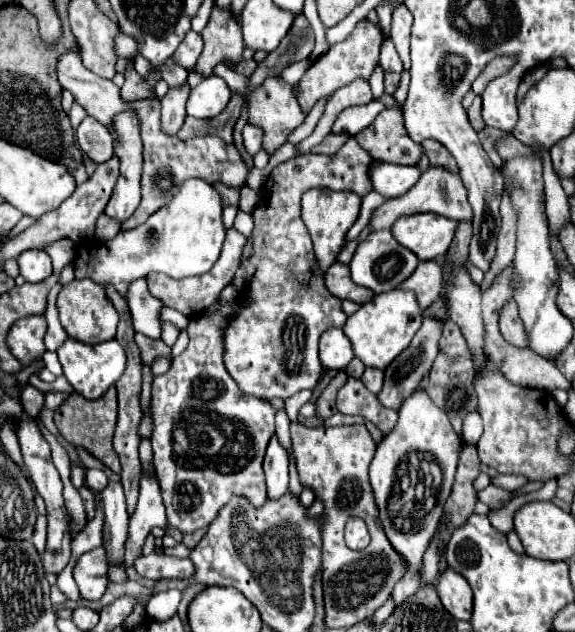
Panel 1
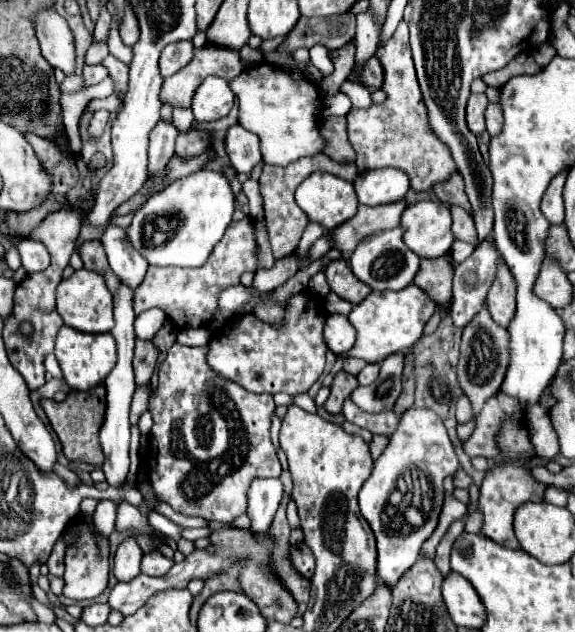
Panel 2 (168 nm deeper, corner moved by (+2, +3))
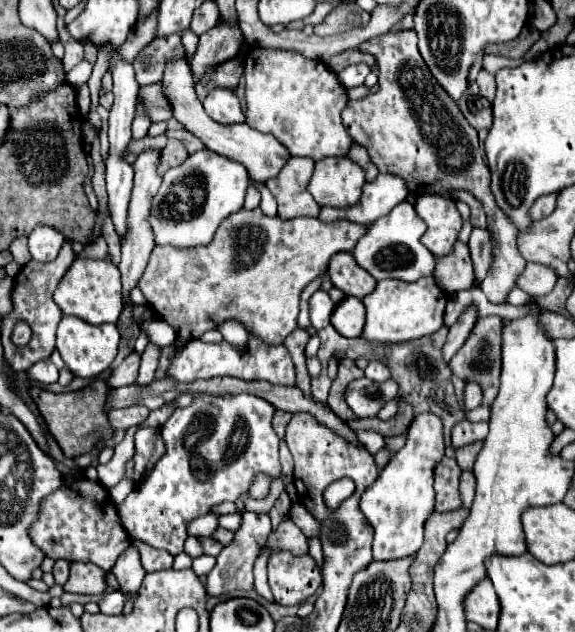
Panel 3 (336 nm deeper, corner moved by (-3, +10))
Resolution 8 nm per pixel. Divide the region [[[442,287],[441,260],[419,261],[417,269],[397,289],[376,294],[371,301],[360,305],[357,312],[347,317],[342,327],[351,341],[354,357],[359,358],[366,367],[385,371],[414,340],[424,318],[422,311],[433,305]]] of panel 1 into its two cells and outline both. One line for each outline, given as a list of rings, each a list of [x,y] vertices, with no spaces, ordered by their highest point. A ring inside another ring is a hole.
[[[441,260],[419,261],[413,274],[399,285],[403,290],[413,291],[422,311],[433,305],[442,287]]]
[[[399,287],[391,291],[376,294],[371,301],[360,305],[359,310],[347,317],[342,327],[347,339],[351,341],[354,357],[359,358],[366,367],[385,368],[409,347],[415,333],[423,321],[421,307],[413,291]]]

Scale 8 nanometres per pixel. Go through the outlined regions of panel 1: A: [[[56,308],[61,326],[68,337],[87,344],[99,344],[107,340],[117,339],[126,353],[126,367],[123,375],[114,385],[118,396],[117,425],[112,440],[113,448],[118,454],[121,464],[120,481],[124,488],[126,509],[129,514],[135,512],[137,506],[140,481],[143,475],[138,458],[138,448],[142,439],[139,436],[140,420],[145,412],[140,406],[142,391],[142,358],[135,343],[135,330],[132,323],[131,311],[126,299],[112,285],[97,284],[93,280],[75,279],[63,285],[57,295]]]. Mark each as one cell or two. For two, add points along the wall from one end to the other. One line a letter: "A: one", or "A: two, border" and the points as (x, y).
A: two, border (104, 287), (106, 296), (119, 317), (114, 335), (115, 338)

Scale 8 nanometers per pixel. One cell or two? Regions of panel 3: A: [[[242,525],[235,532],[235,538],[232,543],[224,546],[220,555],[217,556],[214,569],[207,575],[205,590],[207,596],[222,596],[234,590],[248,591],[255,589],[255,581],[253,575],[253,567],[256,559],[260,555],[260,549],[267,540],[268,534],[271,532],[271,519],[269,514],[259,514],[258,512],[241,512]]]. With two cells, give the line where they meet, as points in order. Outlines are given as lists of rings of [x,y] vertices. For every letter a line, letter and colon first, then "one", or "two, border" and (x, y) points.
A: one

